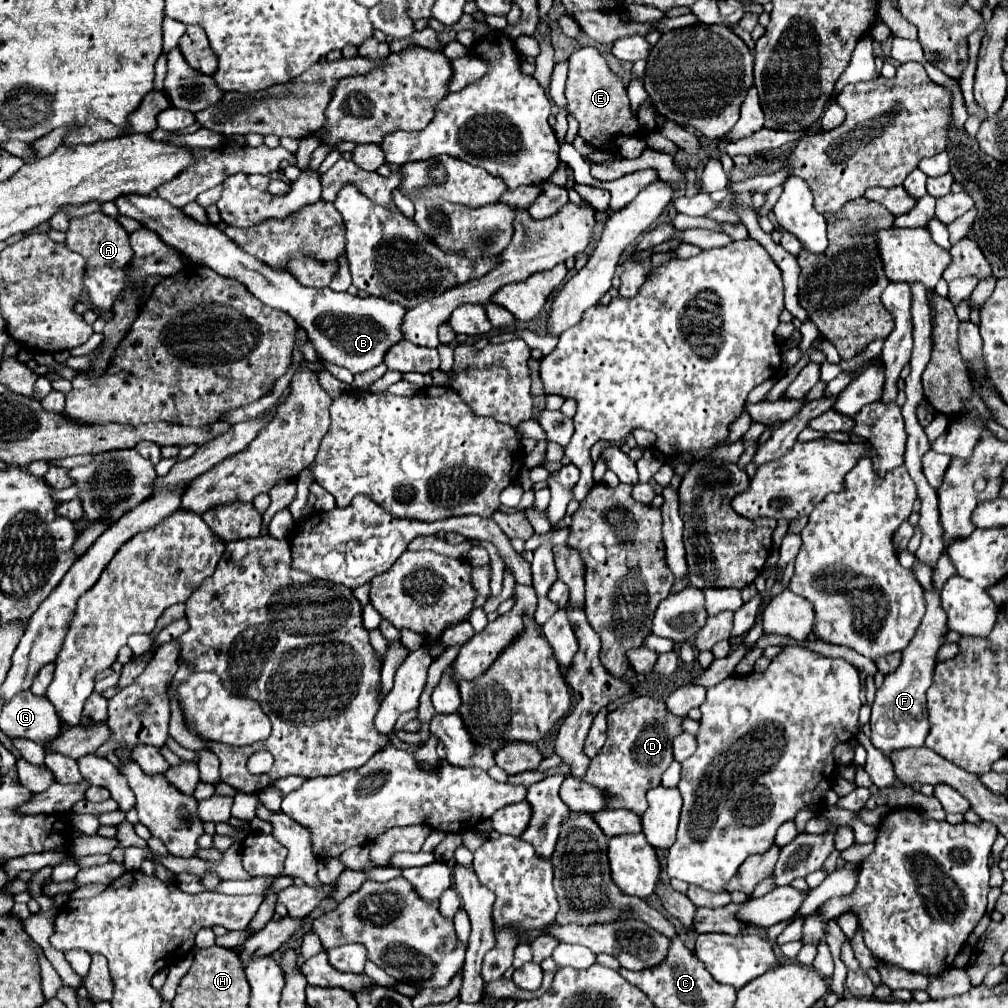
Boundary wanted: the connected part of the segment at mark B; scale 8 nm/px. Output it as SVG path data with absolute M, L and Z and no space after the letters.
M129 194L125 198L119 198L115 204L123 216L135 218L145 228L157 232L165 244L187 254L189 258L195 260L195 264L203 264L223 276L237 278L263 304L291 314L295 322L307 330L309 342L313 344L317 356L323 362L343 366L351 370L353 374L361 374L379 366L385 354L389 352L389 348L395 342L403 340L401 326L403 326L403 318L407 310L397 302L391 302L379 296L361 298L361 296L351 296L349 292L333 292L331 288L313 290L313 288L301 286L289 272L273 270L265 266L261 260L239 250L239 246L233 240L229 240L217 226L213 224L203 226L195 222L193 218L185 216L183 210L171 206L169 202L165 202L163 198L155 194L149 194L149 196Z

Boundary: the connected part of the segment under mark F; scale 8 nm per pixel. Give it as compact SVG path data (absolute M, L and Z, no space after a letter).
M947 552L941 556L941 560L937 562L937 570L933 572L933 584L935 584L935 592L925 594L925 604L927 604L927 612L923 616L921 626L917 628L917 634L913 636L913 640L909 642L909 646L903 650L903 660L901 666L885 676L883 688L877 690L875 694L875 702L873 702L873 710L871 710L871 742L875 748L879 748L885 756L889 756L893 750L901 750L901 748L917 748L925 744L925 734L929 732L929 722L927 722L927 706L925 706L925 690L931 686L933 682L933 668L935 668L935 654L939 650L939 646L943 644L943 634L947 632L945 626L945 612L941 610L939 604L939 590L945 584L945 578L953 576L955 568L949 562Z

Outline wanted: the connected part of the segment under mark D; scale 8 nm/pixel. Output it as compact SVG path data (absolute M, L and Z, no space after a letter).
M639 696L627 704L621 704L619 708L615 708L607 714L607 742L605 742L603 750L591 760L591 766L583 778L587 784L597 786L605 794L605 808L603 810L625 808L635 814L643 814L647 810L645 794L649 788L661 784L663 772L673 762L673 740L675 740L675 736L679 736L683 732L683 728L681 728L683 720L685 718L669 712L665 702L653 700L651 696Z

